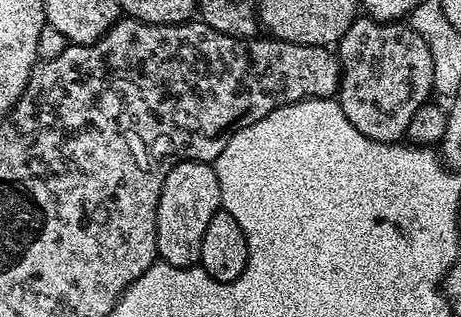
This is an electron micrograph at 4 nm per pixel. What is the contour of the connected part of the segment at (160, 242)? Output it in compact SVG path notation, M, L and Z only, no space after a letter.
M206 161L178 163L170 170L162 186L156 209L156 245L158 259L173 267L192 267L200 260L200 245L208 221L222 207L220 181L216 181L213 166Z

